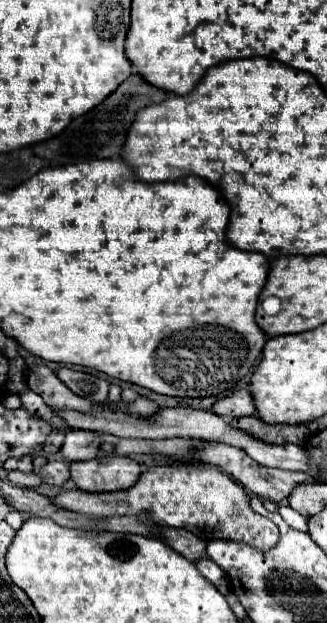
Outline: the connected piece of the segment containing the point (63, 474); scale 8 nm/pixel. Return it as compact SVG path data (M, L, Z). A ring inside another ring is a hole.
M49 461L43 467L35 467L35 473L49 485L63 485L69 479L69 465L65 461Z

